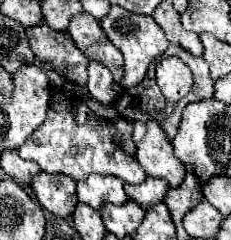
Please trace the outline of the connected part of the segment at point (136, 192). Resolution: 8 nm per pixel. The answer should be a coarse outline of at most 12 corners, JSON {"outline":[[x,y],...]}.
{"outline":[[146,178],[124,186],[128,198],[150,208],[162,202],[170,186],[166,180]]}

